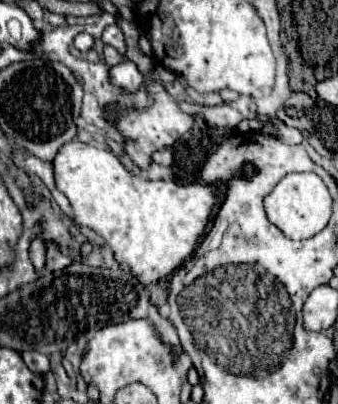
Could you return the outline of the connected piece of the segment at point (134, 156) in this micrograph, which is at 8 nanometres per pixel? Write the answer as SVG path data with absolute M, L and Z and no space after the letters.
M149 85L149 91L153 93L153 105L149 105L147 109L125 109L117 103L105 105L103 107L103 117L111 119L115 129L125 137L125 153L129 155L129 159L139 167L139 169L149 169L151 165L151 155L157 149L165 149L171 147L181 135L185 135L187 131L193 129L193 115L183 113L177 103L165 93L165 89L157 87L157 85Z

